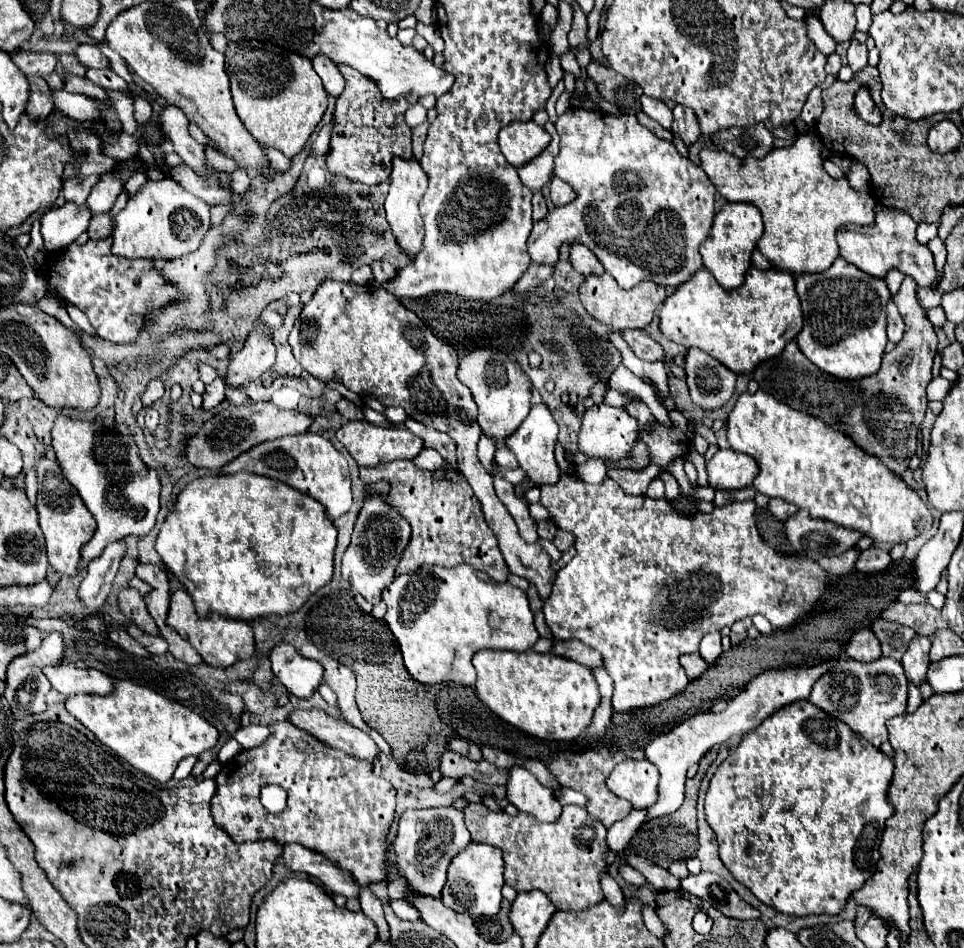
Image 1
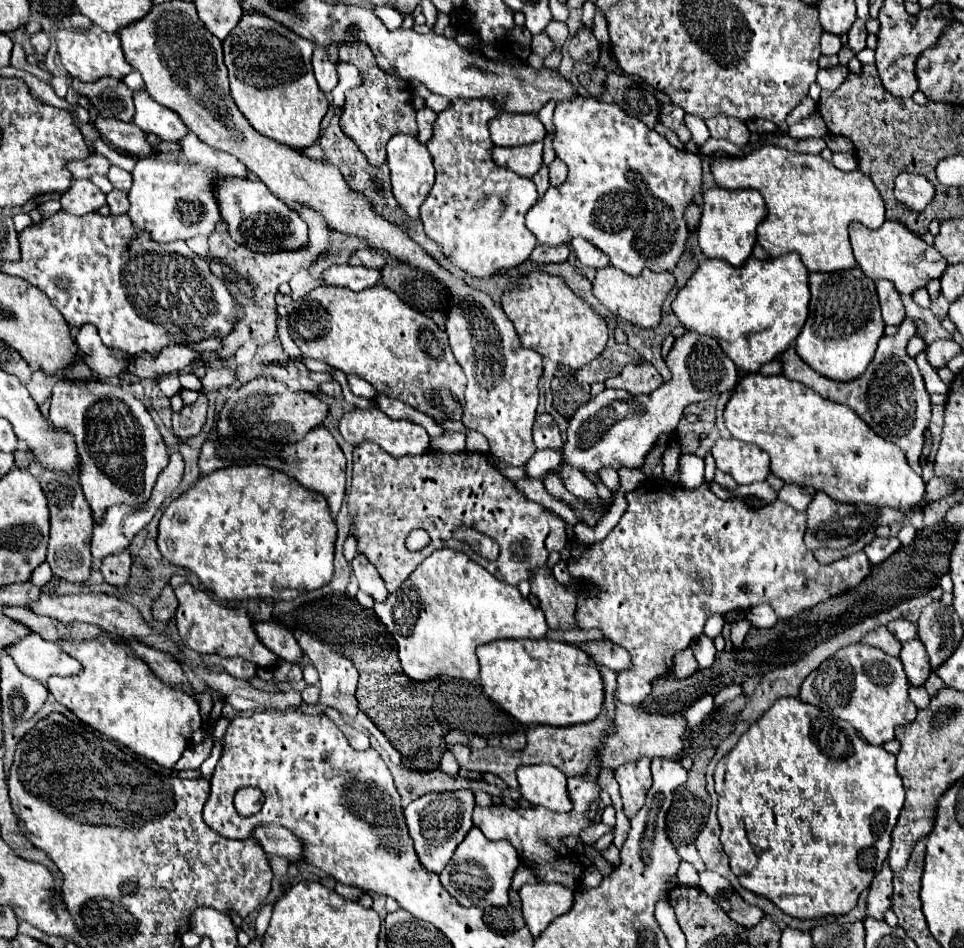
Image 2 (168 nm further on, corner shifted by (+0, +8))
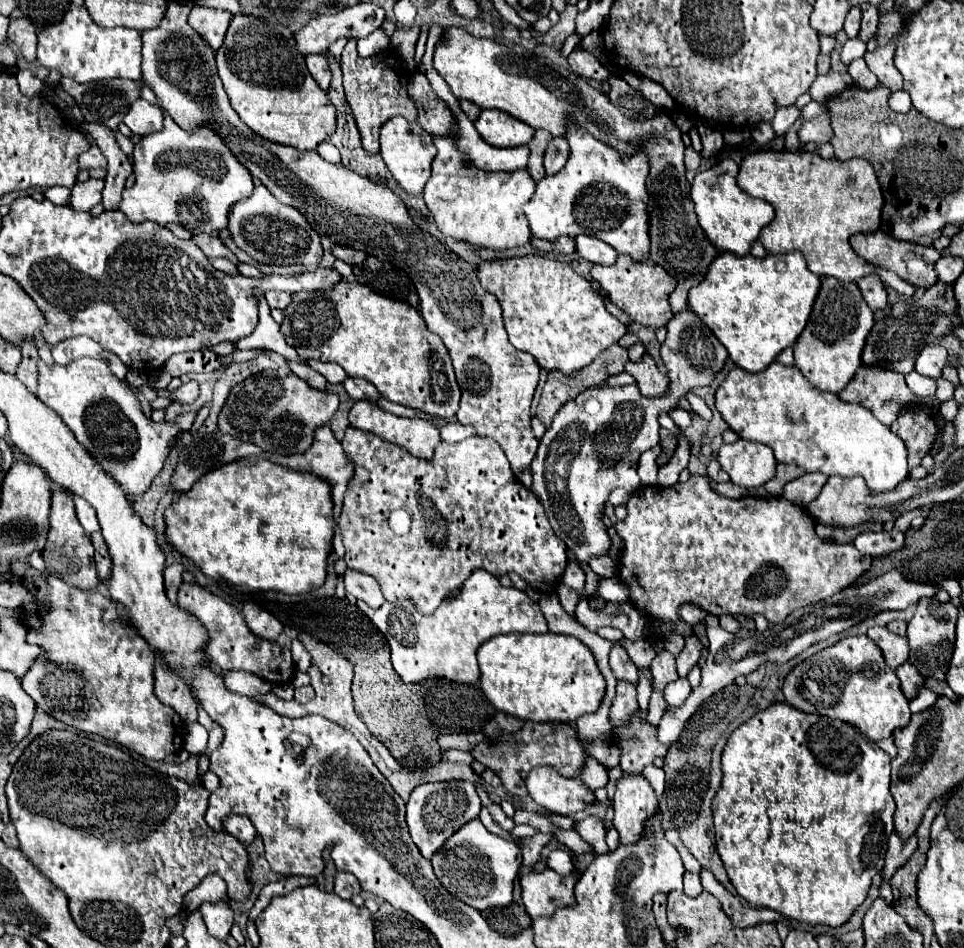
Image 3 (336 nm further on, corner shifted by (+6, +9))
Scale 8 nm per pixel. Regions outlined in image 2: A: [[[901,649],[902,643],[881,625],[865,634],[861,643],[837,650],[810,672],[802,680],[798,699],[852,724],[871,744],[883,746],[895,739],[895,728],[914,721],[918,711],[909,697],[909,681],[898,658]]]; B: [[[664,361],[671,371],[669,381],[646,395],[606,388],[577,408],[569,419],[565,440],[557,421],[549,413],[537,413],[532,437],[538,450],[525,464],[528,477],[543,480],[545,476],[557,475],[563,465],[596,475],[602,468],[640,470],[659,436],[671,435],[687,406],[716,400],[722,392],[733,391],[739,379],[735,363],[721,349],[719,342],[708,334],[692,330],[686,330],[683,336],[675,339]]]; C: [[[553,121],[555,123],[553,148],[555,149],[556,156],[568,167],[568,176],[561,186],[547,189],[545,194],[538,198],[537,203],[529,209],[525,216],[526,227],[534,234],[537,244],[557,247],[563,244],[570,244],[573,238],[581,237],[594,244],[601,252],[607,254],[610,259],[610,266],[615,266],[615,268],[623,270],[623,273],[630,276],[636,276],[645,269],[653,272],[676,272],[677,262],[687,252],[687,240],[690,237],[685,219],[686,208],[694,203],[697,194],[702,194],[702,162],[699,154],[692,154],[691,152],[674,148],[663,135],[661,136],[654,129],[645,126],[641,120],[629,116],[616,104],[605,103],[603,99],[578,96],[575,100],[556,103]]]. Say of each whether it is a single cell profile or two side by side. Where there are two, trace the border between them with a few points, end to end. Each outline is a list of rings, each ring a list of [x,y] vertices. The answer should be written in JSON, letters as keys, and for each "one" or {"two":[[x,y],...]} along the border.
{"A":{"two":[[861,643],[873,645],[890,655],[898,656]]},"B":{"two":[[565,440],[557,450],[551,448],[538,450]]},"C":"one"}

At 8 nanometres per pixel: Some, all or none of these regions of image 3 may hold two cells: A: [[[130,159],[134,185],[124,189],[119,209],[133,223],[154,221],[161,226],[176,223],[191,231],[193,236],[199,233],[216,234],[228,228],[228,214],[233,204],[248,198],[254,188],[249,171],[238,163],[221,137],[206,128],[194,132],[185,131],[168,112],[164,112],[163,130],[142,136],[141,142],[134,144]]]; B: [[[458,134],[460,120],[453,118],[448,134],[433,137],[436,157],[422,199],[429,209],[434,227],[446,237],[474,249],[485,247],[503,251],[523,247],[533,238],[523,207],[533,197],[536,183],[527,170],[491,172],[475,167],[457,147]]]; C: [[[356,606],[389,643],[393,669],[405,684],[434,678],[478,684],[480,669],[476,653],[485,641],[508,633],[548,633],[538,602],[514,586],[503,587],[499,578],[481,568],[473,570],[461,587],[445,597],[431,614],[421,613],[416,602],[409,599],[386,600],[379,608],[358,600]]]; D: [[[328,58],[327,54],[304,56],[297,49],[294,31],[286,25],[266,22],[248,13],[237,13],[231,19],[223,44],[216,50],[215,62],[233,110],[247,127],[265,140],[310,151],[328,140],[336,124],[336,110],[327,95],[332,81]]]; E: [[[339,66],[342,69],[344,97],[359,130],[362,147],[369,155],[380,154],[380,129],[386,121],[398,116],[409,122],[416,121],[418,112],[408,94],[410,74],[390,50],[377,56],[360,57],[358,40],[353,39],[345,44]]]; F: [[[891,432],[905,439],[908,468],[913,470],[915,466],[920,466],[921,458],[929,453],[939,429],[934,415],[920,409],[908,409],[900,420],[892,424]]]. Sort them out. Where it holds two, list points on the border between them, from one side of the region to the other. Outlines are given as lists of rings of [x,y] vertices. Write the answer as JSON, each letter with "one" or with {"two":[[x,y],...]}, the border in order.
{"A":"one","B":"one","C":"one","D":{"two":[[305,56],[304,61],[308,72],[316,84],[326,92]]},"E":"one","F":"one"}

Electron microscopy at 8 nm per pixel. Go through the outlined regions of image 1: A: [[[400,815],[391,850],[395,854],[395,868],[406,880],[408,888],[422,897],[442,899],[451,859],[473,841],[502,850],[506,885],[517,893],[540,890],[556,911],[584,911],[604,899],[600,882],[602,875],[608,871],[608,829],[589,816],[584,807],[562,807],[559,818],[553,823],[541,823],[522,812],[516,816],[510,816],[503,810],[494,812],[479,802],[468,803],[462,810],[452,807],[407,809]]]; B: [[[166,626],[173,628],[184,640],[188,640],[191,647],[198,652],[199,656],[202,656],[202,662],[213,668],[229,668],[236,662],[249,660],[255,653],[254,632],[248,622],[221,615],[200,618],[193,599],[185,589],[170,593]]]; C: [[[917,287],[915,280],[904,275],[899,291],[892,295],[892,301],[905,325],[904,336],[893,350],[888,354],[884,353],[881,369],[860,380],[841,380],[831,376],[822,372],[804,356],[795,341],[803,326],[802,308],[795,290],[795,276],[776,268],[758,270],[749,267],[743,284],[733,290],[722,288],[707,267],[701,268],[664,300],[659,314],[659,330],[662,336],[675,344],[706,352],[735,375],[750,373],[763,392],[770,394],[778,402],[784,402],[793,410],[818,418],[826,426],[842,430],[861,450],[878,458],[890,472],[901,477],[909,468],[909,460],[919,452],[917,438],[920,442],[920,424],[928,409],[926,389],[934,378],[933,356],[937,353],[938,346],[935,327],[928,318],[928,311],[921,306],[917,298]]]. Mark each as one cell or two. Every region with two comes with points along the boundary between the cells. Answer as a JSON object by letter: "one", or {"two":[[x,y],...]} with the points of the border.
{"A":{"two":[[462,810],[463,821],[471,841]]},"B":"one","C":{"two":[[794,340],[791,339],[774,357],[760,362],[751,373]]}}

